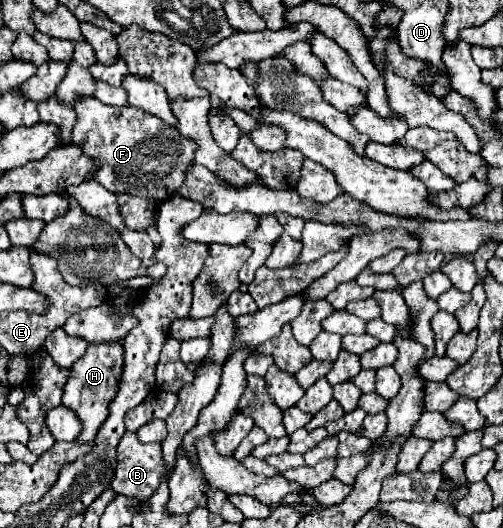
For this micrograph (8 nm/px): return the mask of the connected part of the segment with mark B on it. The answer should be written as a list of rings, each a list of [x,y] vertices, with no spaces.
[[[126,432],[118,444],[118,464],[112,480],[112,488],[118,494],[148,500],[158,488],[158,482],[166,476],[160,444],[142,444],[134,432]]]

